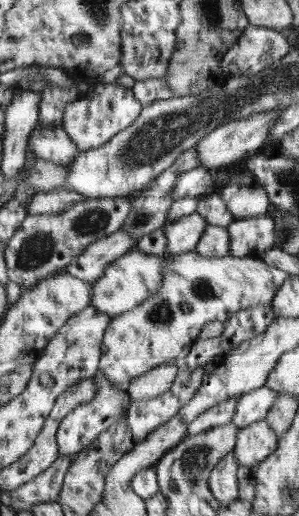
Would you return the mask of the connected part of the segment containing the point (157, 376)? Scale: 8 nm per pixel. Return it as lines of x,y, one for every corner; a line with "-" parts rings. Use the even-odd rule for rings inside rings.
172,361
168,365
162,365
151,372
144,373
144,376
136,378
128,389
131,400
150,400
162,396
176,382
179,367
180,364

